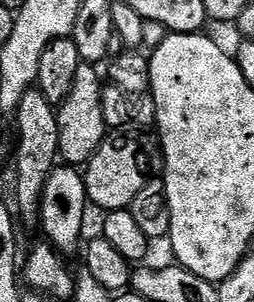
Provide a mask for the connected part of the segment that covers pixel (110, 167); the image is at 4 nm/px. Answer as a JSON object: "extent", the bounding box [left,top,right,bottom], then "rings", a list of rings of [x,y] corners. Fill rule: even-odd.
{"extent":[83,132,163,211],"rings":[[[115,132],[107,137],[97,148],[95,155],[85,167],[83,179],[87,185],[87,201],[92,207],[100,206],[100,211],[125,210],[133,204],[133,199],[145,184],[149,184],[163,172],[163,147],[159,139],[151,132]]]}

